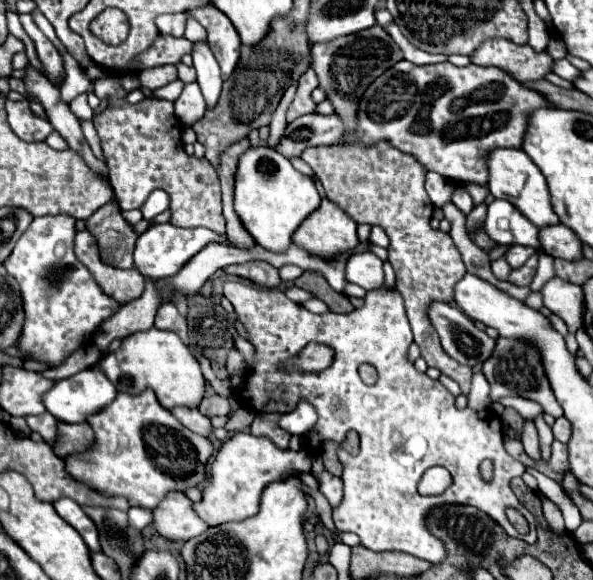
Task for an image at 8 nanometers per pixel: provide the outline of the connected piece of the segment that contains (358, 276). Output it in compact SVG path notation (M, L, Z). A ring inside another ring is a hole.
M371 251L351 255L349 261L347 261L345 275L347 275L349 283L361 285L365 291L379 289L385 283L383 261Z

